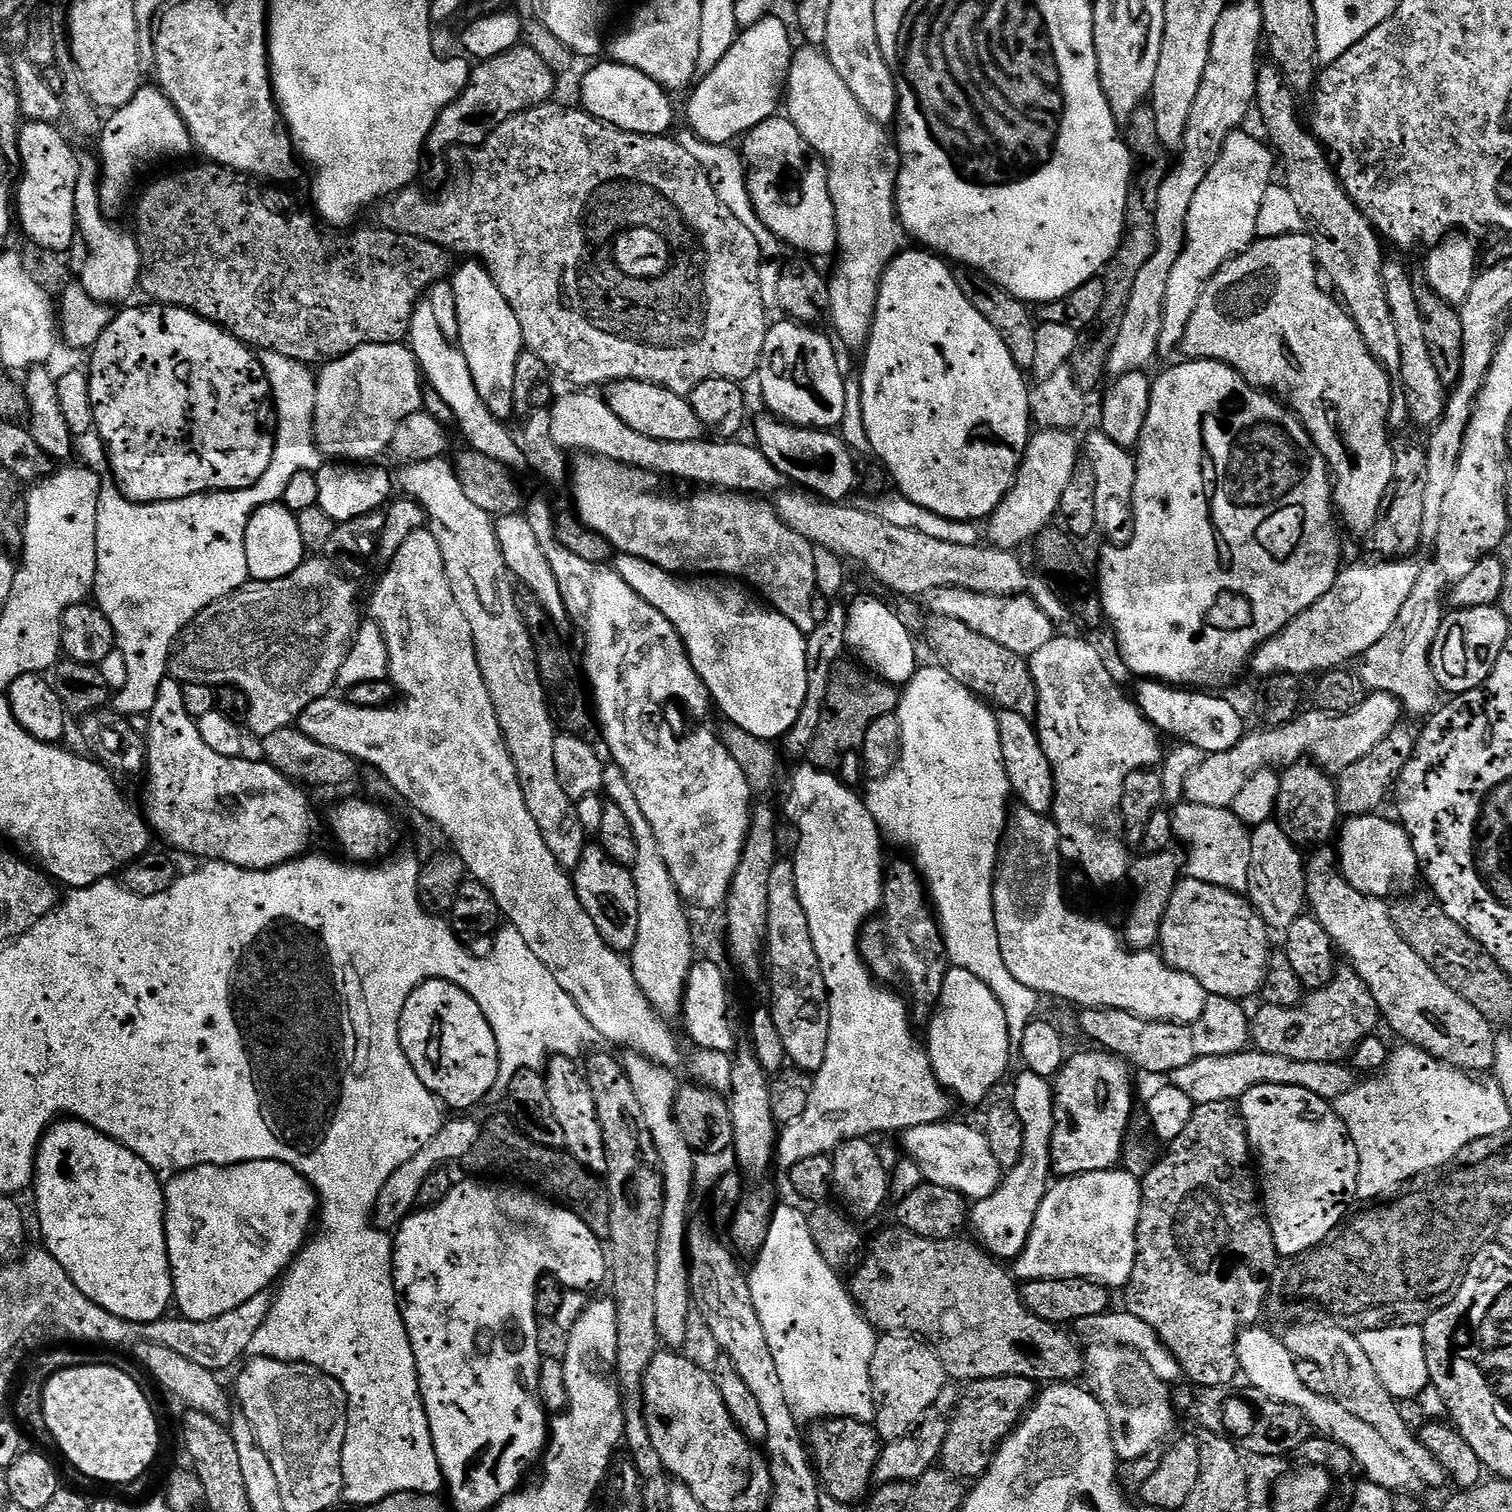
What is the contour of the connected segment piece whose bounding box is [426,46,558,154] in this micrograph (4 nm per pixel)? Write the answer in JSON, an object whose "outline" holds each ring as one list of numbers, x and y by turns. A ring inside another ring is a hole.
{"outline":[[517,46,489,60,479,61,472,69,472,76,468,79,463,94,454,102,450,102,450,106,446,106,442,114,438,114,428,135,427,151,444,154,457,146,474,148,483,144,489,132,510,117,536,108,540,104,549,103,553,99,552,91,556,88,556,80,557,73,552,72,550,66,546,66,546,62,542,62,542,58,538,58,538,54,534,54,534,50,530,50,527,46]]}

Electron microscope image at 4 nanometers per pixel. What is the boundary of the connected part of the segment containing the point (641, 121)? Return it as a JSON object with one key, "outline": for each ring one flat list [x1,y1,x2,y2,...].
{"outline":[[606,60,592,67,580,82,581,107,607,127,640,133,643,136,663,136,674,122,674,106,669,91,640,70]]}

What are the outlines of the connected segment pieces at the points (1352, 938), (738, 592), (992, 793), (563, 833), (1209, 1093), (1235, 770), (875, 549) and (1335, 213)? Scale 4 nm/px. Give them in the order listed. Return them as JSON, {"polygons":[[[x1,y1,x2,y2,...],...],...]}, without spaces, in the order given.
{"polygons":[[[1320,846,1307,857,1305,870,1305,890,1311,915,1315,916,1322,926,1326,926,1326,934,1330,934,1332,943,1341,953,1348,952,1347,963,1360,975,1362,982,1370,990,1376,1008,1383,1023,1389,1024,1404,1040,1409,1040,1413,1049,1428,1052,1434,1058,1446,1060,1454,1068,1473,1070,1472,1068,1491,1069,1496,1062,1497,1029,1491,1020,1478,1014,1475,1006,1470,1006,1462,994,1454,994,1418,953,1398,934,1392,921,1391,907,1379,896,1367,896,1346,882,1338,867,1338,856,1331,847]],[[625,552,615,557,614,567,622,582,634,590,650,606,654,606,678,630,694,670,708,688,709,697,729,725,746,730,759,740,779,741,798,722,798,714,806,701,806,634,790,622,781,612,769,606,759,595,753,594,741,581,719,574,696,574,691,578,646,562,646,558]],[[939,666,931,667,917,667,915,674,908,681,900,697,898,715,900,717,900,725,902,726,902,750,900,751,900,757,894,766,894,770,890,770,890,774,886,774,885,776,869,779,867,781,869,783,868,789,862,792,862,799,864,805,870,810,872,817,879,824,881,833,889,841,892,839,894,843,901,844,902,847,909,848,912,851,913,857,911,856,911,859,914,861,916,870,920,873,926,885,926,891,931,903,934,905,934,912,938,917,938,923,942,929,944,950,948,953,949,961,955,967,961,968,962,970,970,970,970,974,982,978,982,982,986,982,986,986,990,986,990,990,994,990,994,998,998,998,998,1002,1002,1002,1002,1010,1006,1014,1008,1039,1013,1045,1018,1046,1022,1042,1023,1031,1030,1026,1033,1020,1037,1019,1039,1012,1036,1011,1039,1010,1042,1000,1038,993,1030,990,1030,986,1022,986,1022,982,1018,982,1018,978,1014,978,1014,974,1010,974,1010,970,1006,970,1006,962,1002,962,1002,950,998,946,998,930,994,922,992,880,996,876,996,866,1000,858,1004,829,1010,823,1010,807,1008,808,1010,789,1008,787,1006,766,1002,762,1002,746,1000,745,998,726,996,725,997,713,966,686,962,686,954,678,950,678,950,674,946,674,946,670,942,670]],[[436,456,433,460,405,463,401,468,404,469,400,472,400,478,398,474,399,491,401,488,404,491,401,493,407,499,419,502,422,510,428,515,426,528,434,534,434,542,438,542,438,550,442,550,442,562,446,566,446,578,450,582,454,602,458,602,462,614,466,614,466,622,470,622,478,666,482,670,486,690,490,690,496,717,506,746,512,755,518,782,526,798,526,806,530,810,530,818,538,822,538,830,542,830,542,838,546,838,546,846,550,846,550,854,554,854,554,858,566,870,573,870,582,858,586,845,586,833,576,813,575,803,562,790,558,782,558,770,554,766,554,742,558,732,554,727,552,714,548,711,548,701,544,699,544,687,538,674,536,651,532,645,532,639,522,622,522,614,518,614,516,588,506,566,506,558,502,558,502,550,498,546,494,518,474,503,466,494,466,490,462,490,462,482,458,482,456,469,451,459]],[[1255,1050,1214,1058,1198,1058,1190,1062,1190,1066,1182,1066,1182,1070,1174,1070,1170,1074,1171,1087,1182,1090,1182,1094,1187,1094,1193,1105,1223,1100,1236,1102,1246,1094,1246,1090,1267,1084,1298,1086,1302,1090,1310,1090,1310,1094,1318,1094,1318,1098,1334,1102,1342,1094,1350,1091,1353,1083,1354,1072,1347,1063,1298,1062,1290,1058,1282,1058,1278,1054,1266,1054]],[[1385,692,1365,695,1356,709,1341,716,1335,716,1333,712,1311,711,1301,711,1289,724,1264,730,1268,732,1249,731,1240,739,1238,746,1205,755,1202,766,1190,770,1186,778,1184,800,1198,806,1231,808,1242,786,1246,786,1246,782,1256,772,1273,766,1296,764,1305,758,1319,764,1329,773,1339,774,1365,757,1402,718,1399,702]],[[802,490,788,491,775,493,774,507,790,530,845,561,861,564,878,583,900,596,923,597,936,588,965,588,991,596,1019,596,1027,593,1032,584,1015,551,980,544,954,546,954,542,938,542,938,538,918,534,918,530,893,526,870,510,844,508,848,506,813,498]],[[1265,64,1265,68,1263,65,1256,73,1254,108,1264,119,1264,128,1268,131,1267,143,1282,161,1283,183,1290,190,1307,231,1316,244,1319,271,1326,277,1327,283,1329,280,1336,287,1335,295,1354,318,1370,354,1374,354,1383,368,1399,369,1398,330,1394,330,1390,302,1386,302,1386,286,1382,282,1386,253,1380,249,1381,237,1341,186,1337,169,1324,145,1312,135,1305,121,1304,124,1300,121,1300,112,1296,109,1298,96,1288,85,1288,79,1275,64]]]}

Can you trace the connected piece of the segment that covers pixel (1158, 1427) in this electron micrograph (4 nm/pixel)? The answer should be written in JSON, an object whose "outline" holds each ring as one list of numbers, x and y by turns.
{"outline":[[1092,1342,1082,1359,1086,1369,1087,1387,1098,1403,1106,1410,1110,1422,1110,1438,1114,1442,1116,1459,1120,1462,1142,1458,1150,1449,1161,1443,1174,1417,1174,1406,1166,1394,1166,1386,1146,1366,1146,1358,1140,1352,1121,1344]]}

